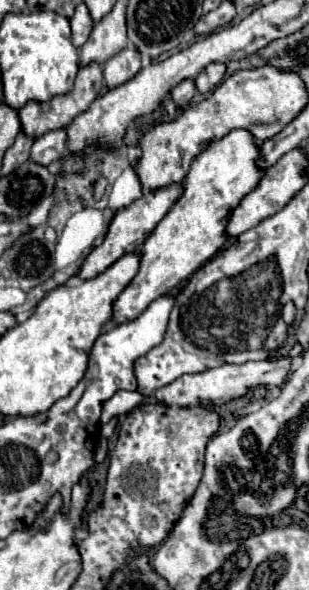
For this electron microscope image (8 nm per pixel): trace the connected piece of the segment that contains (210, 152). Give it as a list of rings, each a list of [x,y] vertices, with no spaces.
[[[232,130],[222,140],[212,142],[198,154],[184,180],[184,194],[176,200],[170,212],[158,222],[146,238],[140,270],[128,288],[114,302],[114,322],[130,322],[140,316],[150,302],[184,284],[200,266],[204,266],[228,240],[226,224],[230,212],[240,200],[250,194],[264,178],[264,168],[258,166],[260,146],[248,130]]]

